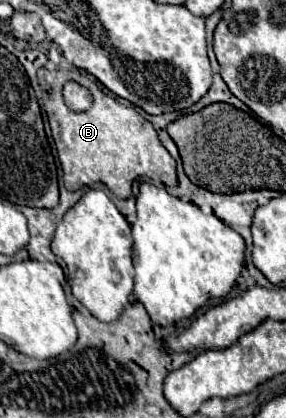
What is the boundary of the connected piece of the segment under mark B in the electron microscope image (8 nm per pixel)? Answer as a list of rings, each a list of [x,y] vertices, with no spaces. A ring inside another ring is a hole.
[[[39,70],[43,106],[51,124],[51,134],[57,144],[63,180],[67,190],[79,190],[91,184],[105,184],[117,198],[129,198],[137,178],[151,178],[165,186],[177,186],[173,156],[163,148],[155,128],[131,106],[121,104],[111,94],[105,94],[93,76],[83,70]],[[73,80],[93,94],[93,106],[87,112],[73,112],[63,100],[63,86]]]

